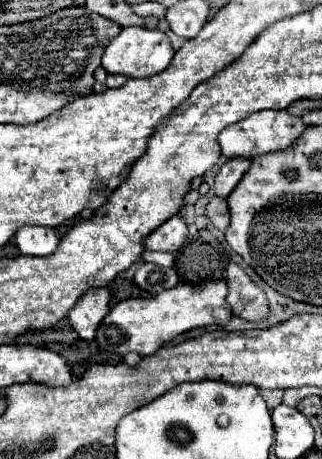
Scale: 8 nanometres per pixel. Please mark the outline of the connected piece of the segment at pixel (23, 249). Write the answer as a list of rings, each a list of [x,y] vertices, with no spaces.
[[[22,227],[16,233],[16,245],[22,255],[52,255],[58,241],[58,235],[50,227]]]

